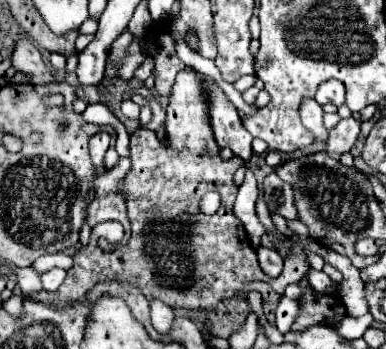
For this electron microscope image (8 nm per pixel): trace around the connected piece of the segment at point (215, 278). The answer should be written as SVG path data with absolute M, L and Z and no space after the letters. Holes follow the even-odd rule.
M192 68L180 72L176 76L176 84L172 86L170 104L166 110L164 130L166 140L162 142L154 130L138 128L130 136L130 160L132 168L122 178L122 184L118 186L120 192L126 198L128 206L128 218L132 224L132 236L126 246L118 246L114 252L102 252L96 242L90 242L88 246L82 246L72 254L74 266L68 270L66 280L62 282L62 288L58 292L32 292L28 294L30 300L58 300L58 304L66 304L66 300L86 300L86 294L94 284L102 280L134 280L138 288L142 288L142 294L146 300L162 300L170 308L184 308L184 310L212 310L220 302L228 298L236 298L242 294L242 290L256 282L268 282L270 278L260 270L256 252L246 236L246 230L242 222L234 216L234 200L238 194L238 186L234 184L234 172L242 162L224 162L218 154L218 144L212 136L210 124L206 120L206 98L202 92L200 78ZM206 192L218 192L222 196L222 204L216 214L208 216L202 214L198 204Z

